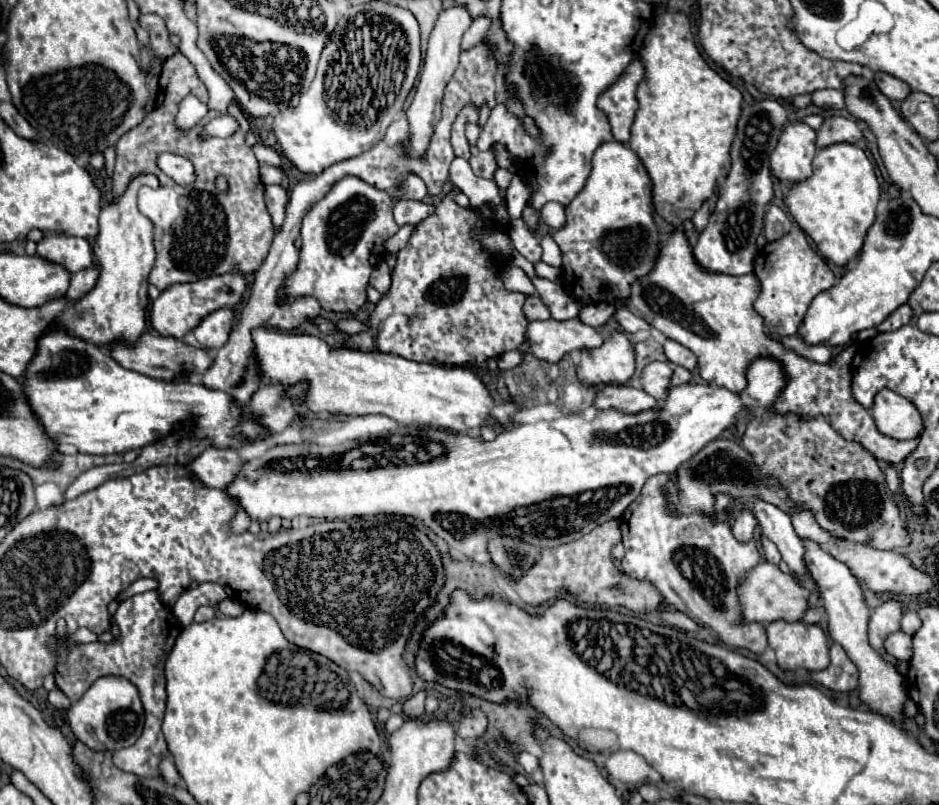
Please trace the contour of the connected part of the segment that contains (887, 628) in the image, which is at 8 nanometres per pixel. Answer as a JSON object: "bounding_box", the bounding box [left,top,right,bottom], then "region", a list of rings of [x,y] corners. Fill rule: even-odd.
{"bounding_box":[869,600,903,664],"region":[[[885,600],[881,606],[877,606],[871,614],[869,620],[869,642],[871,646],[881,652],[889,662],[897,664],[895,658],[891,658],[885,650],[883,650],[883,642],[887,638],[887,634],[901,630],[901,616],[903,616],[903,602],[899,600]]]}

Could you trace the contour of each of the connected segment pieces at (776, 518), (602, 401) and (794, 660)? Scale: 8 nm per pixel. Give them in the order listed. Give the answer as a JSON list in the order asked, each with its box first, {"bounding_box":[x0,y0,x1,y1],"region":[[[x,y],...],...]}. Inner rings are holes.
[{"bounding_box":[751,498,807,578],"region":[[[755,498],[751,508],[761,528],[761,534],[779,548],[781,558],[789,564],[789,568],[797,576],[807,578],[807,568],[803,562],[803,544],[795,534],[791,514],[787,514],[785,510],[779,510],[771,502],[763,502],[763,498]]]},{"bounding_box":[595,386,659,414],"region":[[[603,386],[597,392],[595,406],[599,410],[623,410],[623,414],[639,414],[643,410],[659,410],[659,402],[645,390],[631,386]]]},{"bounding_box":[767,620,829,670],"region":[[[775,620],[767,626],[767,638],[783,670],[823,670],[829,666],[829,644],[819,626]]]}]

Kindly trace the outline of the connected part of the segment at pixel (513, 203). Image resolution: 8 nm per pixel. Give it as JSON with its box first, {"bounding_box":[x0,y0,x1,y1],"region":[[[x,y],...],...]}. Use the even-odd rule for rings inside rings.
{"bounding_box":[505,176,531,220],"region":[[[515,176],[513,182],[511,182],[511,186],[509,186],[507,192],[505,192],[507,212],[509,212],[509,218],[511,218],[511,220],[521,218],[521,212],[523,212],[523,208],[527,206],[529,196],[531,196],[531,188],[529,188],[519,176]]]}

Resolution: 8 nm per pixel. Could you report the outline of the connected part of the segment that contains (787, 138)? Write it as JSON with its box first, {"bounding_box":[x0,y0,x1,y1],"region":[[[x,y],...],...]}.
{"bounding_box":[771,122,815,188],"region":[[[801,122],[787,124],[771,154],[771,172],[791,188],[813,174],[811,162],[815,152],[815,130]]]}

